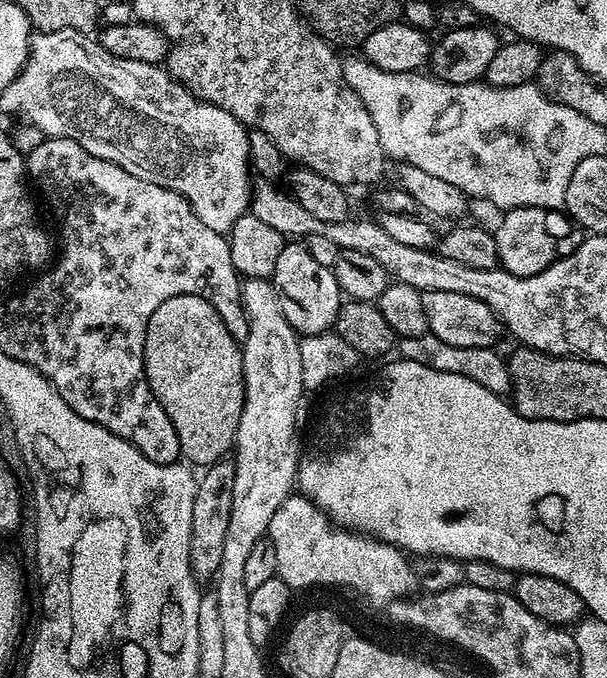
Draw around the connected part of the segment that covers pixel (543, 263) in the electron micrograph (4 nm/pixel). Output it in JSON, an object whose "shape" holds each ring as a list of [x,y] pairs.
{"shape":[[[510,208],[494,228],[499,267],[515,276],[542,274],[546,266],[566,258],[586,239],[575,220],[555,208]]]}

